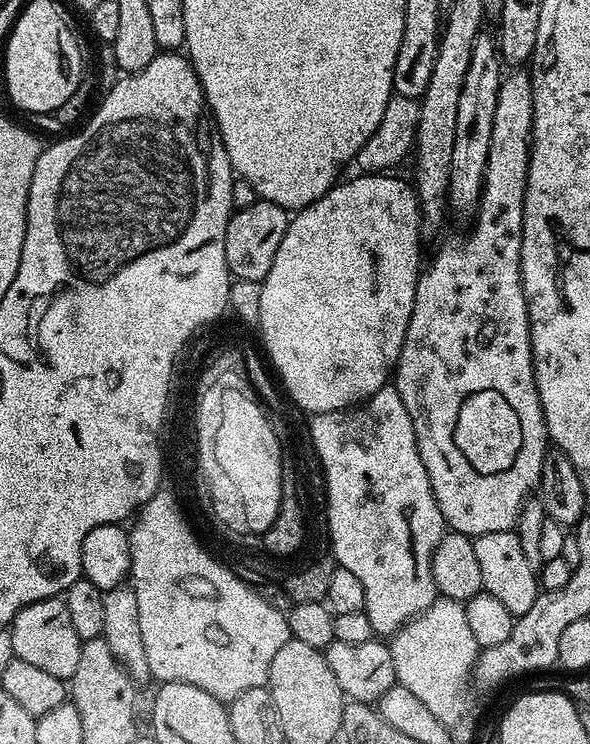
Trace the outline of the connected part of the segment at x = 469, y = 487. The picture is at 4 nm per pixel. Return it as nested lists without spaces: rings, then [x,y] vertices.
[[[512,70],[500,81],[500,89],[498,90],[498,107],[494,110],[494,134],[490,138],[490,154],[486,158],[486,174],[484,175],[484,189],[480,195],[480,204],[476,208],[476,214],[471,221],[472,229],[465,236],[448,236],[440,244],[440,249],[432,256],[432,261],[427,261],[426,267],[420,273],[420,281],[416,287],[416,301],[414,302],[414,310],[410,314],[410,326],[406,330],[406,338],[402,342],[402,350],[400,357],[394,369],[394,387],[398,390],[398,394],[402,398],[402,406],[406,406],[406,414],[410,414],[410,422],[414,422],[414,434],[418,442],[418,454],[422,454],[422,466],[426,466],[426,474],[430,478],[430,486],[434,490],[434,498],[438,502],[438,510],[442,510],[442,518],[445,525],[451,531],[461,532],[463,536],[471,536],[473,538],[482,534],[494,534],[495,532],[511,532],[515,529],[520,511],[530,497],[537,491],[540,483],[540,475],[542,474],[542,458],[548,452],[550,441],[548,431],[546,430],[546,422],[542,414],[542,402],[538,398],[538,386],[536,385],[536,368],[532,364],[532,343],[530,342],[530,318],[528,317],[528,303],[526,302],[526,294],[522,290],[522,278],[520,277],[520,263],[522,262],[522,210],[524,209],[524,195],[526,194],[526,178],[528,177],[528,155],[532,153],[532,119],[534,118],[534,90],[532,89],[532,78],[527,71]]]

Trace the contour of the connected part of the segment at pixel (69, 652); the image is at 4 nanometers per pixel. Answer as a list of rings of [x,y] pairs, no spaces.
[[[51,596],[34,602],[20,611],[10,625],[13,657],[22,662],[31,662],[46,674],[65,682],[71,681],[74,670],[78,670],[78,654],[82,643],[74,622],[70,622],[70,610],[60,596]]]

